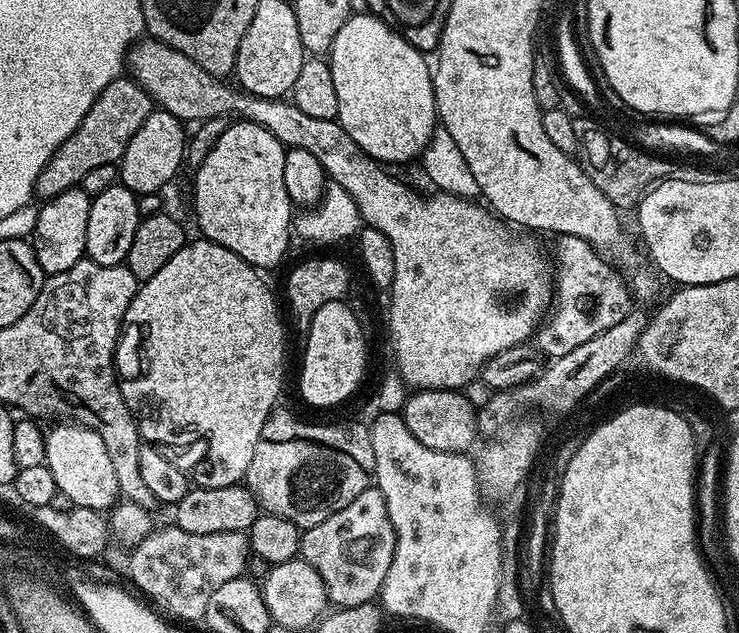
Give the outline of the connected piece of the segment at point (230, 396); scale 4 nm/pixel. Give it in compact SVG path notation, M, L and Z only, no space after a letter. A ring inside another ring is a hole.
M199 238L189 239L154 274L154 278L143 281L137 287L134 298L124 315L124 327L120 334L120 341L116 343L116 375L120 386L120 393L126 406L136 419L140 431L141 441L157 446L169 444L172 448L184 448L195 440L205 440L208 443L208 457L201 468L191 469L190 476L198 488L217 488L241 483L248 475L250 458L254 458L254 446L258 446L258 438L262 434L262 426L266 418L277 407L276 399L284 388L284 324L280 321L280 308L276 305L276 296L268 289L268 284L263 280L257 269L251 268L245 260L238 258L234 250L226 250L226 246L216 244L213 240Z

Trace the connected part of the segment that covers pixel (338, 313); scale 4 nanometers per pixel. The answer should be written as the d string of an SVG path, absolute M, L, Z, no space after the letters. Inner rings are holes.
M326 302L310 322L304 344L304 365L300 368L300 396L316 408L332 408L348 400L364 380L364 367L368 364L366 332L359 325L348 302Z

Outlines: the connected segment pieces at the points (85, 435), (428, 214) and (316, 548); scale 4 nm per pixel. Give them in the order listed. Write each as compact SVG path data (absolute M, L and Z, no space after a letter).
M60 422L46 442L46 463L55 476L57 491L71 497L77 508L89 508L104 514L117 507L121 499L118 477L110 462L106 442L89 428L71 422Z
M141 38L128 48L126 53L126 72L131 79L135 80L136 85L152 99L153 105L157 109L174 114L180 121L189 122L188 120L196 120L195 122L203 122L214 118L215 116L229 117L232 112L244 112L255 124L261 124L266 130L270 130L270 134L274 134L274 138L278 138L278 142L283 144L285 149L297 148L298 150L310 150L310 154L314 154L314 158L318 158L318 162L322 162L324 167L325 177L331 183L342 186L342 190L346 190L346 194L350 194L350 198L354 202L354 206L358 210L361 221L369 228L377 228L382 230L382 234L386 234L386 238L390 238L390 246L394 246L394 278L392 279L392 287L390 295L392 301L388 304L388 328L392 331L392 352L396 355L396 368L399 379L403 381L409 389L412 390L433 390L438 388L446 388L449 390L460 390L468 384L472 379L481 375L482 369L489 362L497 359L496 355L499 352L508 352L511 348L519 346L523 340L531 341L537 335L538 329L545 323L544 315L548 312L548 307L552 304L552 284L544 277L544 271L547 270L548 264L544 261L544 256L538 249L532 245L531 235L521 234L519 231L513 230L505 221L501 220L495 212L489 210L483 203L477 202L472 198L462 196L451 196L439 190L433 191L433 196L424 197L422 193L415 192L408 184L403 184L400 180L395 180L391 176L389 169L381 164L379 160L373 160L372 157L365 154L362 146L358 146L358 142L354 142L354 138L350 138L350 134L346 134L346 130L340 125L340 121L327 120L326 118L310 118L310 114L298 110L298 106L289 102L287 99L268 99L266 97L258 97L249 95L243 90L237 90L235 87L227 88L227 83L221 79L209 75L208 72L202 70L202 66L195 64L190 58L186 58L186 54L182 54L178 50L174 50L169 44L163 44L160 40L151 38Z
M379 488L362 490L346 510L330 514L326 522L303 529L300 556L322 574L328 599L337 609L371 604L379 597L386 570L390 570L396 550L396 530L387 510L387 500Z

